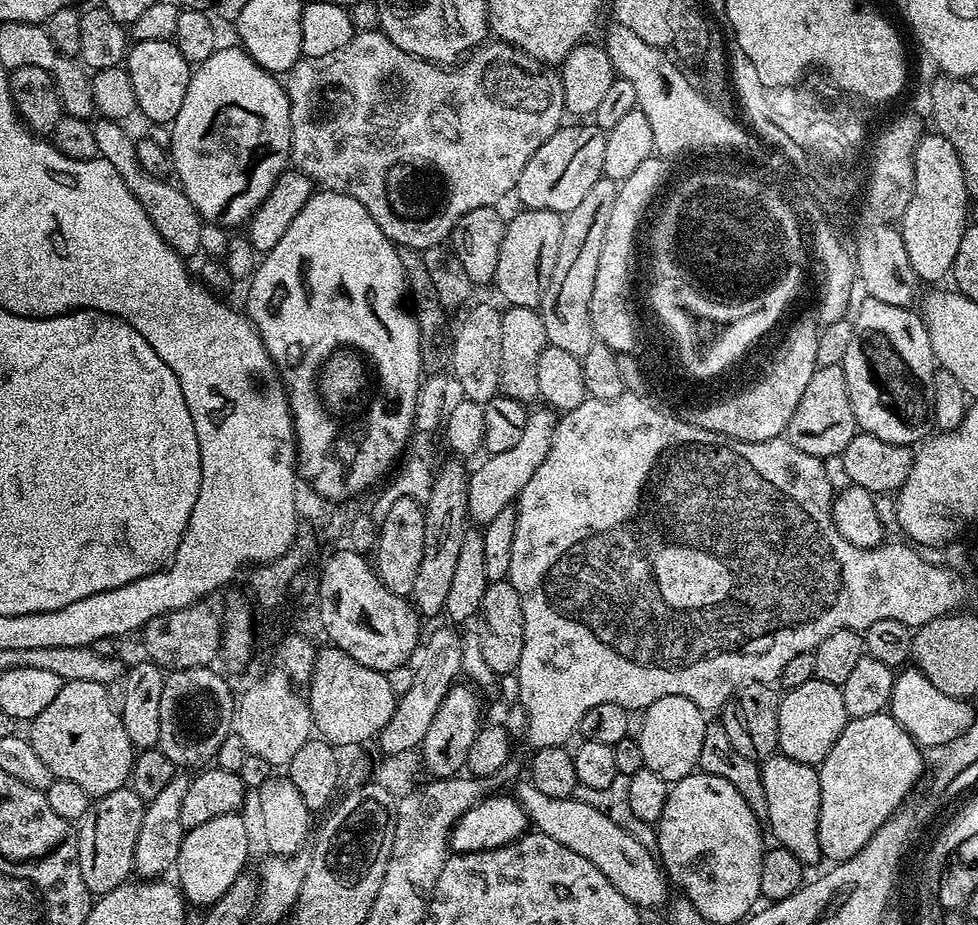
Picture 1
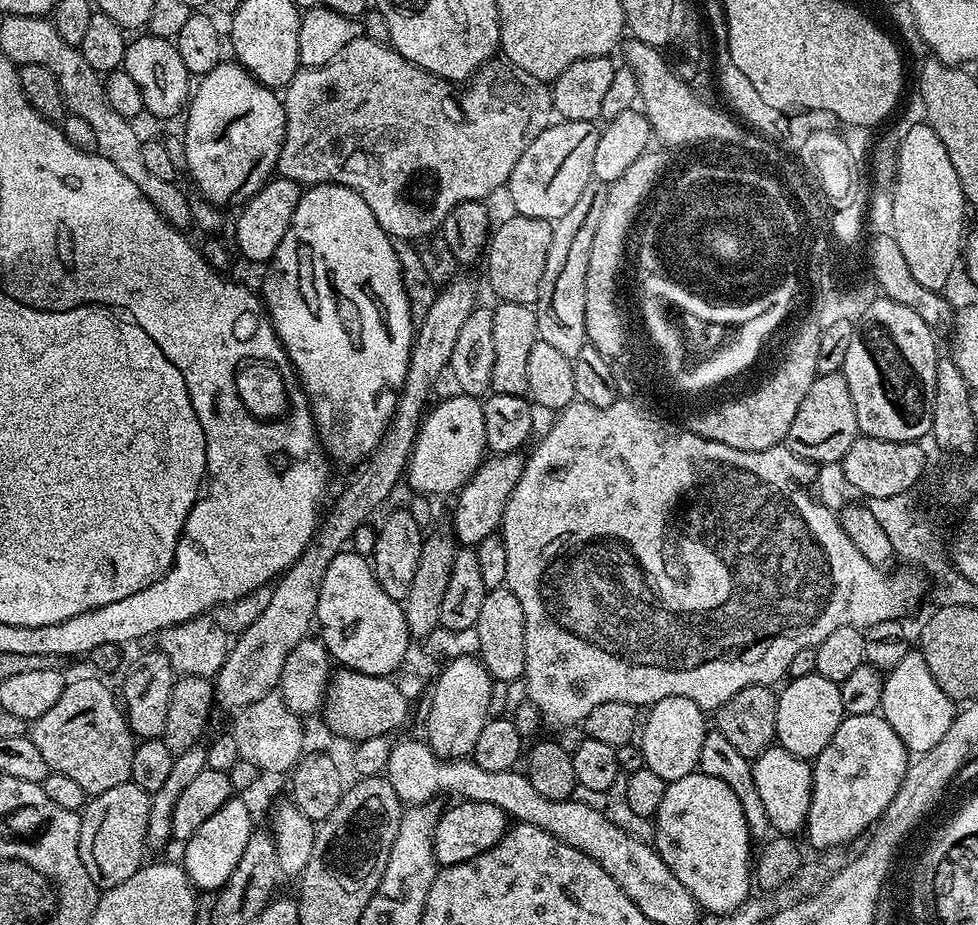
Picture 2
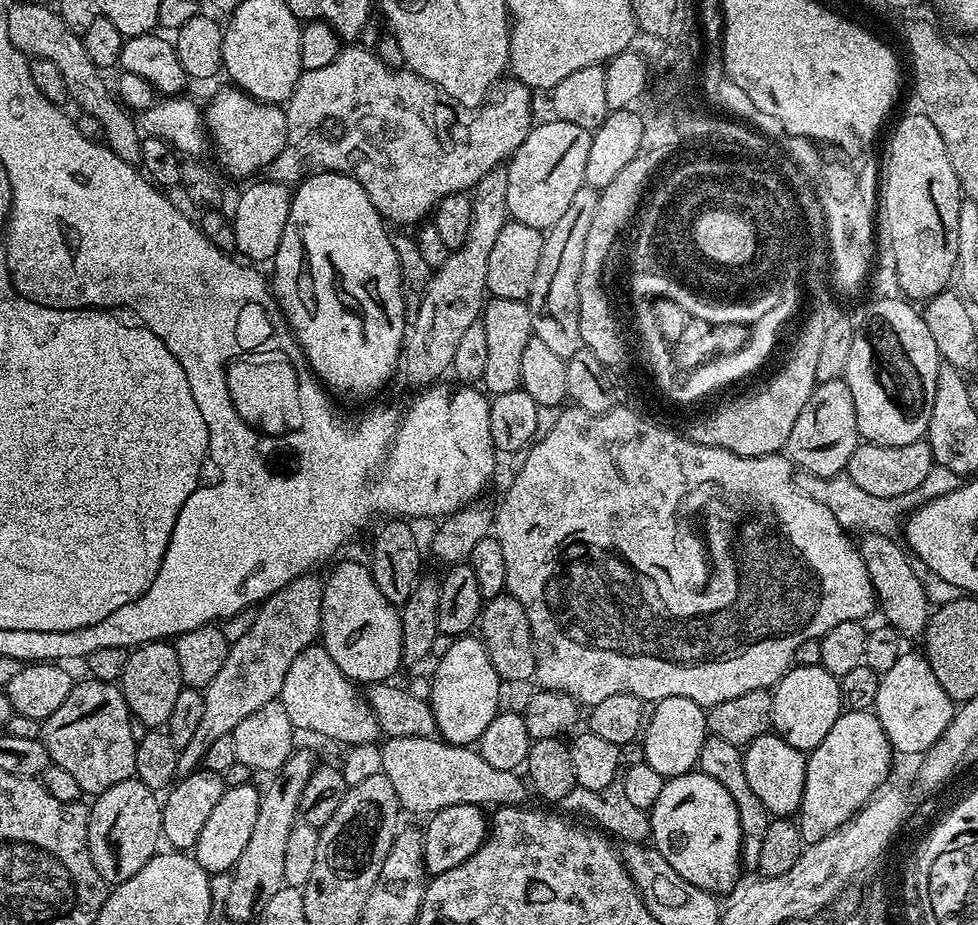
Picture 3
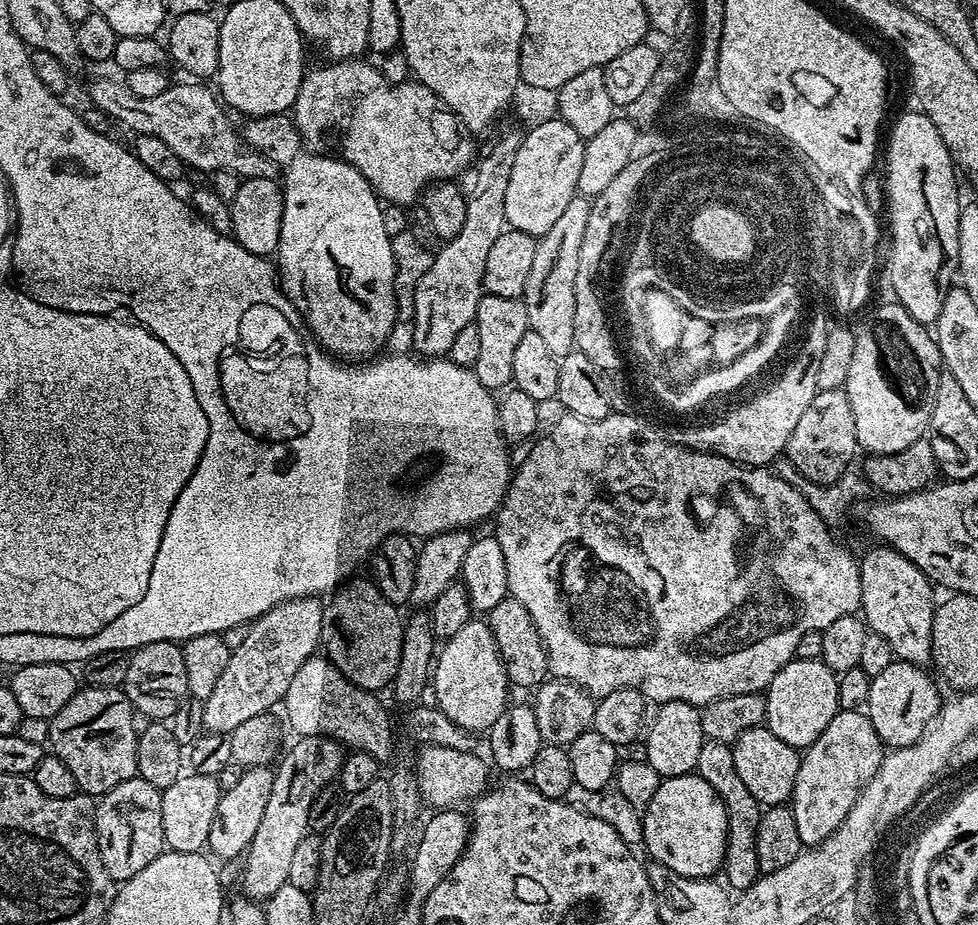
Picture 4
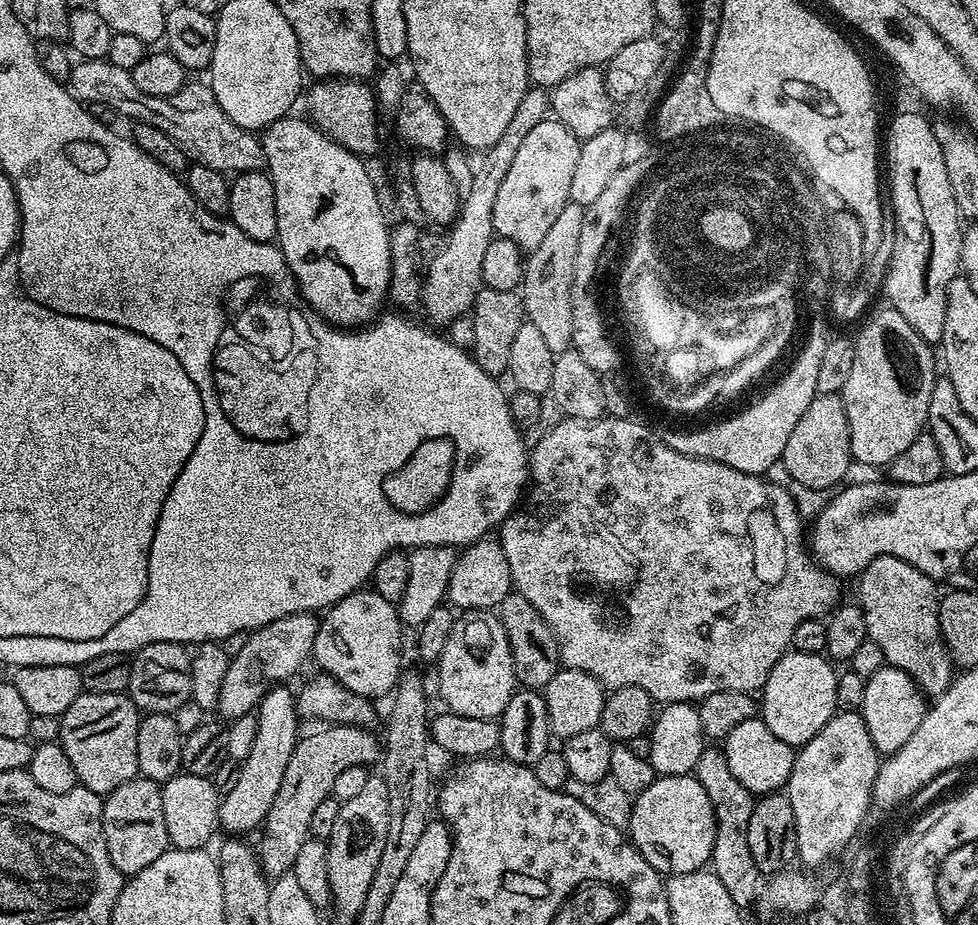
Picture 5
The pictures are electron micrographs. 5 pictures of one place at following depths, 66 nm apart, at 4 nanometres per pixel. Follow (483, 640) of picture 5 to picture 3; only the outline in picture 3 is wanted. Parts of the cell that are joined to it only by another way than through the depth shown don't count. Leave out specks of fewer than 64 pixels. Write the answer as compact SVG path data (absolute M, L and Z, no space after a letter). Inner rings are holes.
M472 634L453 639L452 644L440 656L436 672L432 678L432 713L436 719L436 732L439 739L448 744L472 746L479 741L480 735L494 722L497 712L501 711L500 675L494 670L486 654L483 640Z

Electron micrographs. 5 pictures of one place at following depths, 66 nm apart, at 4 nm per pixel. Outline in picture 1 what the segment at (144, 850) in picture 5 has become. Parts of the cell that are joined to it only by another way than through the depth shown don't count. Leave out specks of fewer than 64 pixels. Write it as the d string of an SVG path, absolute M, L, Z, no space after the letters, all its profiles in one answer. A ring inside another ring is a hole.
M125 786L114 790L114 794L95 797L88 805L88 813L79 821L76 837L78 866L82 870L82 882L86 882L93 897L99 898L129 883L134 872L134 842L138 842L145 803L131 786Z

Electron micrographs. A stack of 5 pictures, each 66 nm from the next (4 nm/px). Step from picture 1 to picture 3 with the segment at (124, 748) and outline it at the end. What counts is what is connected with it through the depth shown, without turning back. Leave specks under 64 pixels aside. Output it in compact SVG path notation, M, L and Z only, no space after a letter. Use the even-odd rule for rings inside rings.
M84 678L84 681L73 683L70 694L66 698L66 702L62 702L62 706L58 706L58 710L54 710L54 714L50 714L50 718L46 718L42 722L42 739L46 750L48 751L49 761L58 766L62 766L62 770L68 771L74 779L77 780L81 793L87 794L89 797L95 798L102 795L106 790L110 790L110 786L118 786L118 782L126 782L133 779L136 774L136 741L138 739L137 733L132 733L133 721L130 719L128 710L128 703L124 700L124 693L120 691L116 684L107 684L101 680L93 680L91 678Z

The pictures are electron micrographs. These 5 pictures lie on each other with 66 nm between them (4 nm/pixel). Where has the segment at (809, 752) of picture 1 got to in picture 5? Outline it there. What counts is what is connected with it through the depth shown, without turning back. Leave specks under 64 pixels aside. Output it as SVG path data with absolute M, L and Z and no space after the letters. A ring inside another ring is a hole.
M789 650L770 670L770 678L766 678L758 700L758 712L771 732L782 738L782 742L793 746L810 742L810 738L814 738L814 734L818 734L818 730L822 730L822 726L826 726L826 722L836 715L838 672L831 666L823 655Z

